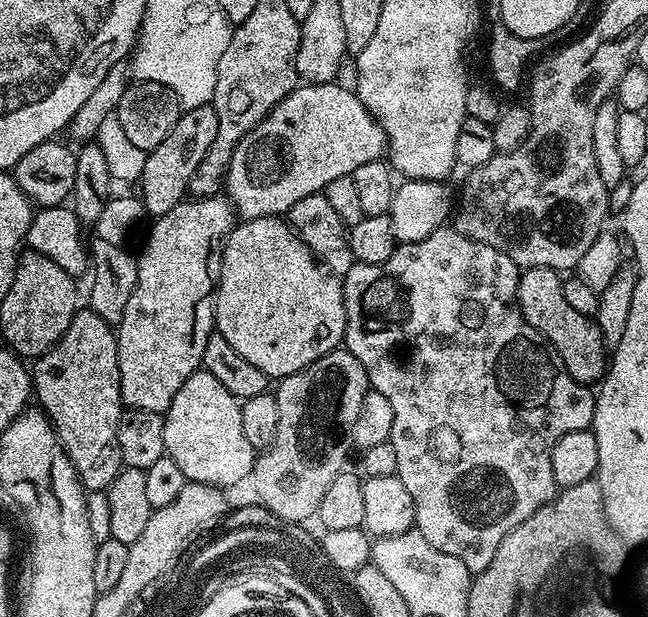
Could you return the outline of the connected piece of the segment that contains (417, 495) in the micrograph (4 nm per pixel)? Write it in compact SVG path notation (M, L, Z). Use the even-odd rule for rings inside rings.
M443 226L428 237L422 238L421 241L414 241L413 244L401 243L394 250L394 254L390 254L390 258L386 258L386 262L381 264L353 263L352 268L342 278L344 305L346 306L346 326L344 327L342 344L350 354L354 354L354 358L358 358L358 362L362 362L362 366L368 375L371 391L383 394L390 401L392 409L394 409L394 430L392 431L390 442L394 446L394 454L398 454L396 475L399 476L402 486L406 486L406 491L409 492L410 498L414 498L414 514L416 515L414 526L425 536L426 542L430 542L430 546L434 546L434 550L438 550L442 554L450 554L453 558L458 558L458 562L462 562L462 566L466 566L466 570L473 574L486 570L486 566L490 566L490 561L494 558L494 553L498 551L502 538L506 538L506 534L510 534L510 530L514 530L514 526L518 526L518 522L526 522L526 518L530 518L530 514L534 514L534 510L541 508L545 502L556 495L558 486L554 482L554 470L550 470L550 450L554 450L554 442L558 442L558 438L562 438L562 434L570 434L574 430L582 430L583 428L591 429L592 419L594 418L596 398L593 389L587 384L580 384L570 374L570 370L566 370L562 358L558 358L558 354L552 349L552 345L549 344L547 338L538 330L534 330L534 326L530 326L525 322L524 315L520 312L520 306L516 302L520 273L521 269L518 265L510 258L506 258L506 254L502 254L502 250L494 250L494 246L486 246L482 242L474 242L470 238L458 234L455 227Z

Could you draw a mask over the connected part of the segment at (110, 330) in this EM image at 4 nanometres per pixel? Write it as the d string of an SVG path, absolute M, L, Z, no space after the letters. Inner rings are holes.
M78 310L70 326L48 352L31 365L35 399L66 450L80 484L88 492L103 492L122 467L118 422L126 405L120 393L118 346L113 325L91 310Z

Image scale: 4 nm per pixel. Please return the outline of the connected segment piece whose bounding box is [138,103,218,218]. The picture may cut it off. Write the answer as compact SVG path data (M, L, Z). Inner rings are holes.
M209 103L198 109L181 111L174 130L170 130L170 134L162 138L153 152L147 153L138 181L138 198L144 203L144 211L149 217L155 218L174 210L174 206L178 206L188 196L190 178L194 178L198 162L206 158L206 150L210 150L214 134L218 134L218 114Z

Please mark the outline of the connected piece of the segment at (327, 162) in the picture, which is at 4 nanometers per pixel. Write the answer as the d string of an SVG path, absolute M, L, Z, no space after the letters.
M340 82L327 84L301 83L278 106L258 122L234 146L234 154L228 163L228 173L222 181L223 191L232 204L235 215L241 221L262 218L263 216L283 217L306 194L323 192L324 187L334 178L351 176L362 162L374 162L386 152L386 141L382 126L366 110L364 103L351 87L343 88Z

